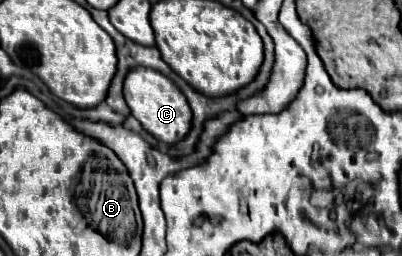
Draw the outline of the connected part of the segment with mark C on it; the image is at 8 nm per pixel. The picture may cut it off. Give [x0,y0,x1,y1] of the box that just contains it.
[123,68,191,146]

